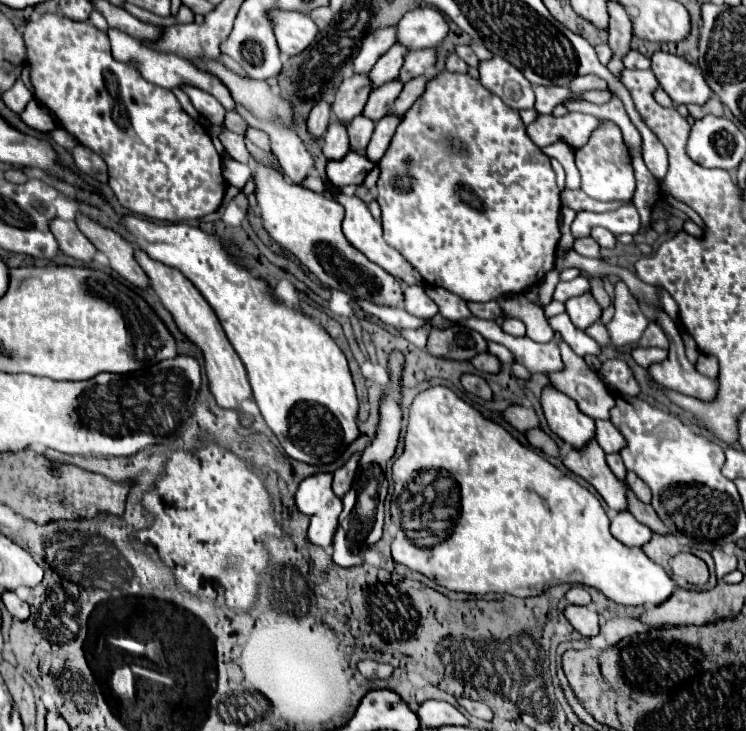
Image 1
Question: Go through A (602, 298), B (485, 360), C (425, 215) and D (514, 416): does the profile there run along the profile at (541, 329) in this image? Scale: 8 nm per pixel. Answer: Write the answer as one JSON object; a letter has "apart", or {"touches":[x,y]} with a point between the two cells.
{"A":"apart","B":"apart","C":{"touches":[510,295]},"D":"apart"}

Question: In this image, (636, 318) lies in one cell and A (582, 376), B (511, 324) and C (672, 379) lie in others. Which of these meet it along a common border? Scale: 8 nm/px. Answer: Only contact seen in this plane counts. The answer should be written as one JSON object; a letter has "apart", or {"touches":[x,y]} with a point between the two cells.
{"A":"apart","B":"apart","C":{"touches":[643,312]}}

